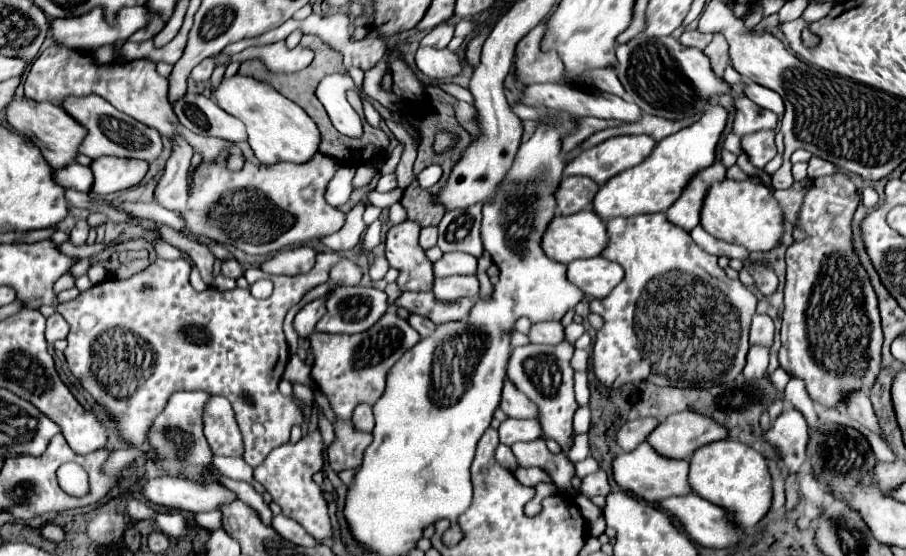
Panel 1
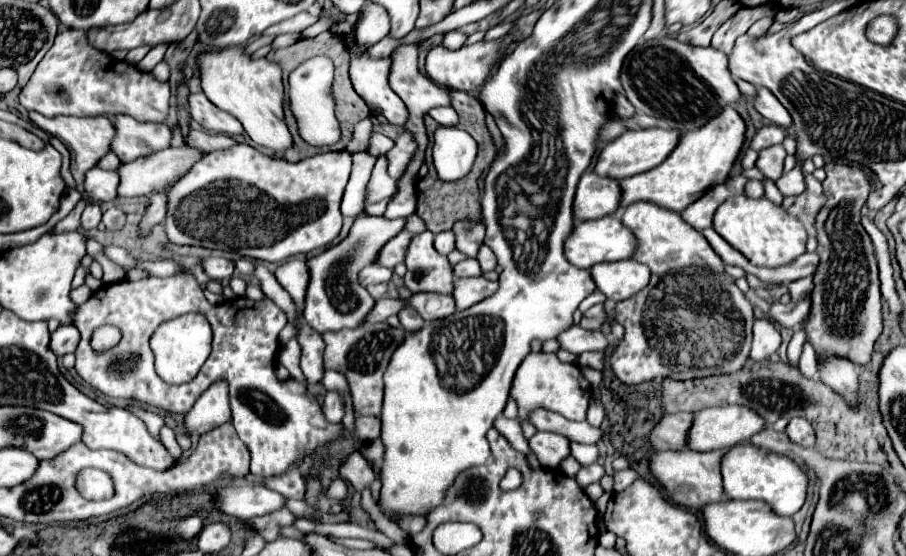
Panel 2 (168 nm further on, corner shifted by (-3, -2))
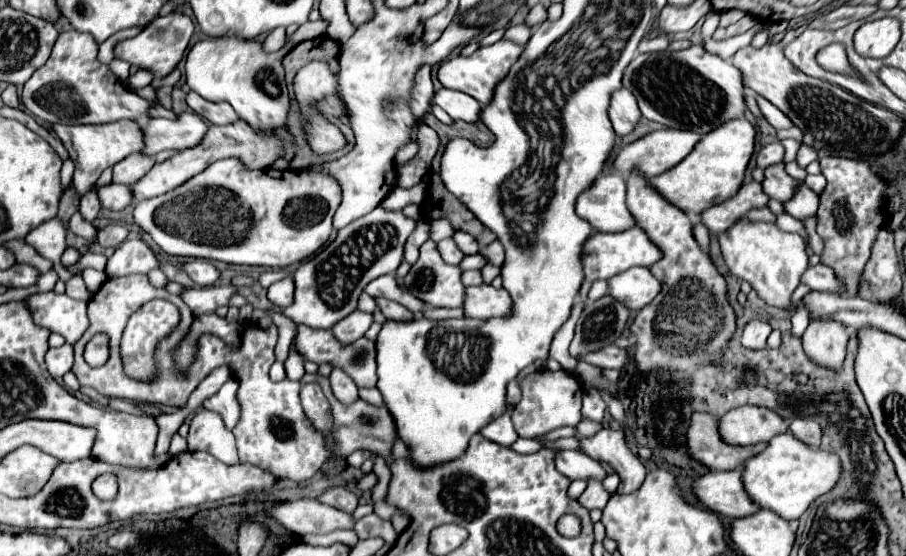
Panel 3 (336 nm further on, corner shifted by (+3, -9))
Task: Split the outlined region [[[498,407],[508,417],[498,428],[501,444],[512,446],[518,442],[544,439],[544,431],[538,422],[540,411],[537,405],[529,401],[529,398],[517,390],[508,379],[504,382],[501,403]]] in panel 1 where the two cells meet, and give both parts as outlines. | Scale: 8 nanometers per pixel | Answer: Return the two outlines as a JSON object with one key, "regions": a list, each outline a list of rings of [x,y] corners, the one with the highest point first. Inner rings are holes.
{"regions":[[[[506,379],[502,390],[501,403],[498,406],[507,417],[515,419],[538,419],[540,411],[534,402],[522,394],[510,380]]],[[[506,418],[498,428],[500,443],[512,446],[518,442],[534,442],[544,439],[544,431],[538,419]]]]}

